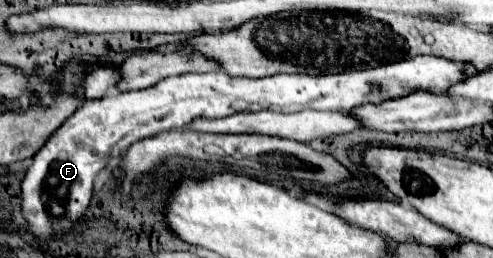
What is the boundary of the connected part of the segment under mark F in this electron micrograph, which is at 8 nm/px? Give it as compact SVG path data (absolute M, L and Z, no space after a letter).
M416 56L408 60L400 60L388 66L378 66L372 70L354 70L354 72L340 72L340 74L326 74L326 76L308 76L308 74L276 74L268 78L232 78L228 74L184 74L174 78L164 78L162 82L132 92L118 92L108 94L100 100L86 100L44 144L44 148L32 158L30 168L22 180L22 210L26 220L30 222L30 230L36 238L50 238L56 232L66 232L74 224L78 224L82 214L86 212L90 198L92 198L92 184L94 176L106 168L110 158L120 156L122 150L132 146L134 142L154 136L164 130L184 128L186 122L196 118L224 118L236 112L260 112L260 110L274 110L274 112L300 112L300 110L352 110L362 104L380 104L392 98L404 98L416 90L424 92L446 92L456 82L464 82L474 72L466 70L462 62L448 62L446 58L436 56Z

